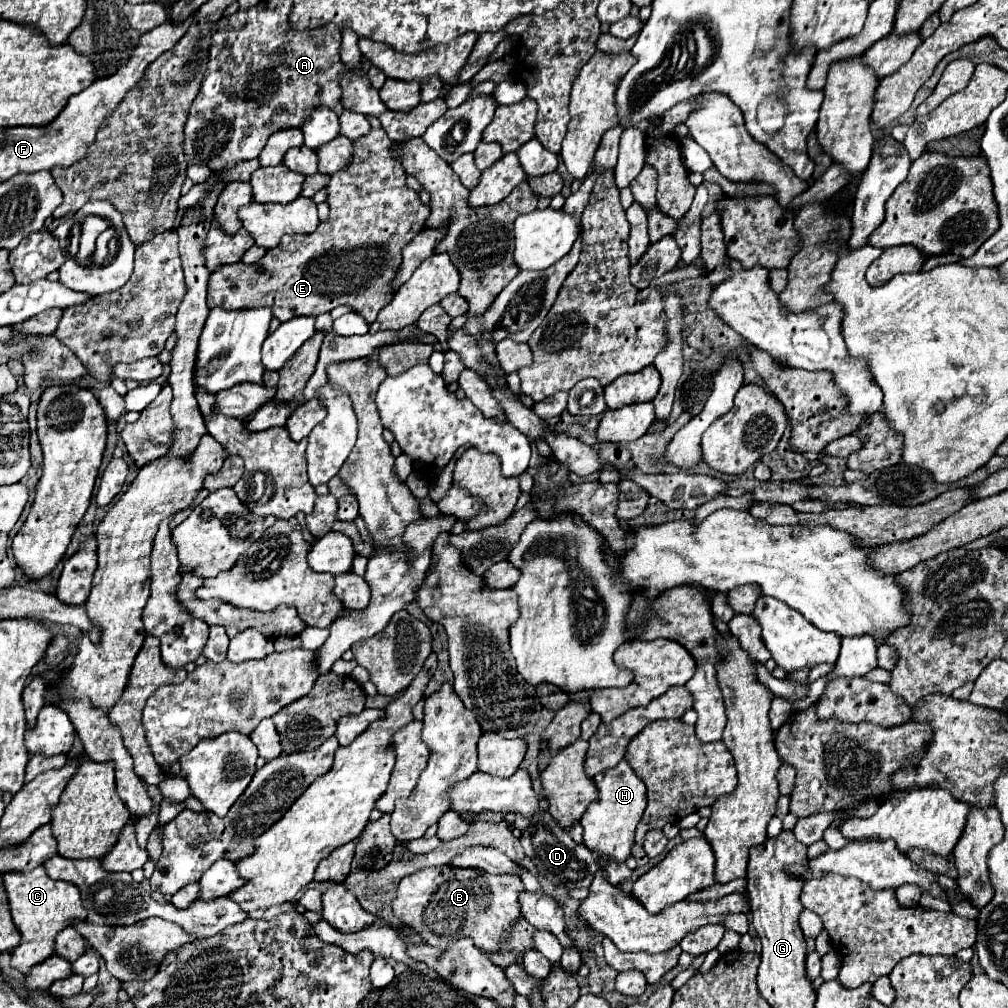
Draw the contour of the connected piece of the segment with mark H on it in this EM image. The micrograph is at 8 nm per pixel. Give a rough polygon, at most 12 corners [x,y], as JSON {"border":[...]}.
{"border":[[626,759],[594,775],[584,845],[624,863],[646,807]]}

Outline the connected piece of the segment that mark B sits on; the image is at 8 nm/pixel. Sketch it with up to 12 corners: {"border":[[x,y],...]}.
{"border":[[426,867],[394,915],[446,947],[486,953],[522,917],[518,875]]}

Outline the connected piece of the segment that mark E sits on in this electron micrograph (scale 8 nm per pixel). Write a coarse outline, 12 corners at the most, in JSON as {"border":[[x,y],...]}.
{"border":[[386,131],[326,185],[330,215],[210,275],[208,307],[374,323],[430,207]]}

